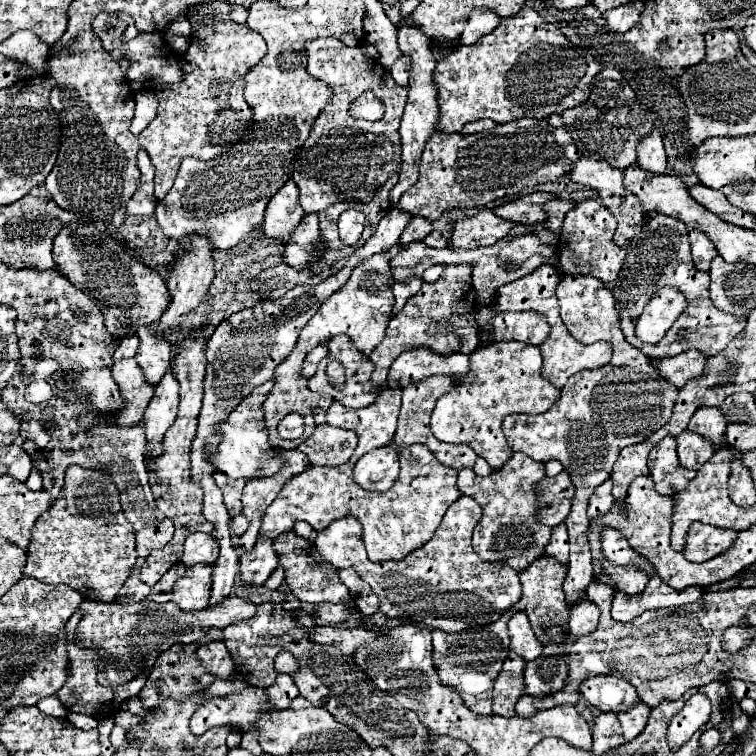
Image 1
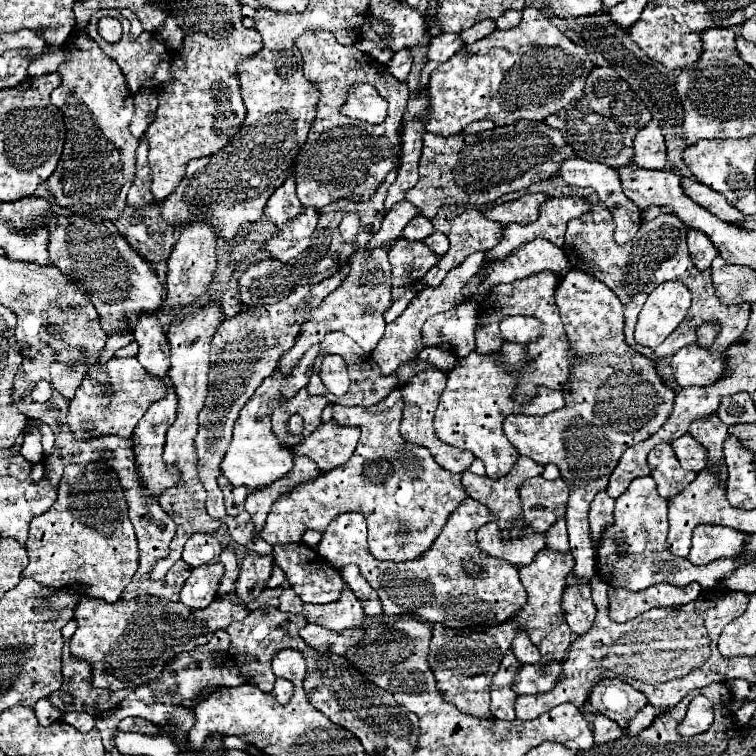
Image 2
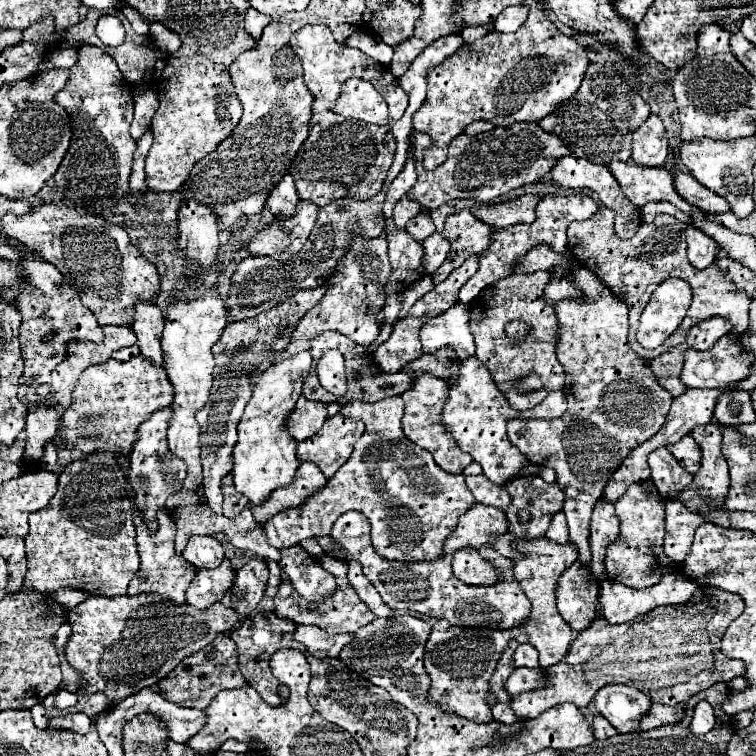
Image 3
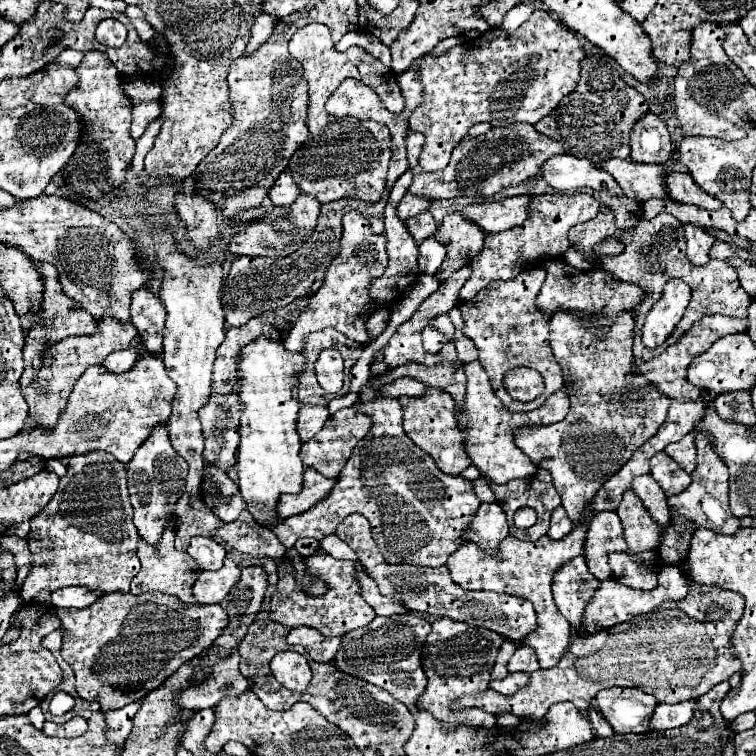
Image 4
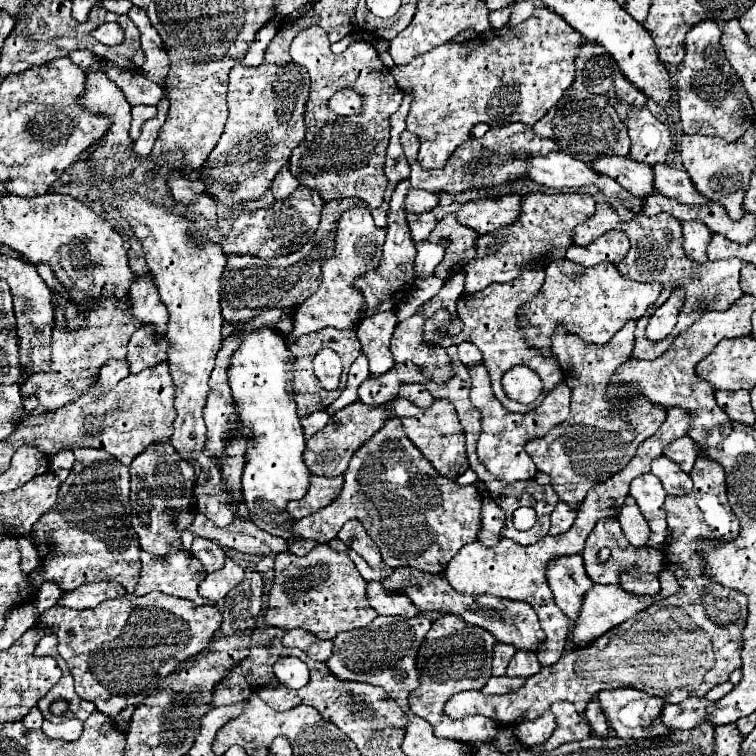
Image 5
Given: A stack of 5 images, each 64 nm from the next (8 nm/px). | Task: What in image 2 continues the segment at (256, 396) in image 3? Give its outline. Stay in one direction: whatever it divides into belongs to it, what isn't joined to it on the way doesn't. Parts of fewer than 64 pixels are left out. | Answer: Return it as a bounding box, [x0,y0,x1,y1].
[222,346,320,492]

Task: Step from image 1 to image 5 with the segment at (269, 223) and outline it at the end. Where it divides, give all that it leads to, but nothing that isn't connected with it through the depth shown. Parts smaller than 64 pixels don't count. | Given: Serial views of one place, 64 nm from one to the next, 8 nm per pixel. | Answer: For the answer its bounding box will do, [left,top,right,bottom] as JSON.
[272,164,300,200]

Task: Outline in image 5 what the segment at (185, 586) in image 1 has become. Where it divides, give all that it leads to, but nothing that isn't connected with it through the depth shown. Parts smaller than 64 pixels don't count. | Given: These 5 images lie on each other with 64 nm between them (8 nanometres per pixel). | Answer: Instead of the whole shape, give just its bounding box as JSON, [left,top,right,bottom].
[200,558,244,602]

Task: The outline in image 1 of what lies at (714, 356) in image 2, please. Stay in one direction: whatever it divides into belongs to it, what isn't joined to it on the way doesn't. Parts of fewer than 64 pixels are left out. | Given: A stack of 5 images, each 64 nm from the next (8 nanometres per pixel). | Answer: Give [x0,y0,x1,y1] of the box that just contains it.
[654,350,706,388]

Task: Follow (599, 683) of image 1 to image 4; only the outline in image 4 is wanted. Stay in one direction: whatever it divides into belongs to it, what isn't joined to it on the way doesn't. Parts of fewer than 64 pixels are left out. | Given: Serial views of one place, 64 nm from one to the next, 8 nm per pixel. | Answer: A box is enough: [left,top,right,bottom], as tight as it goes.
[596,688,658,734]

